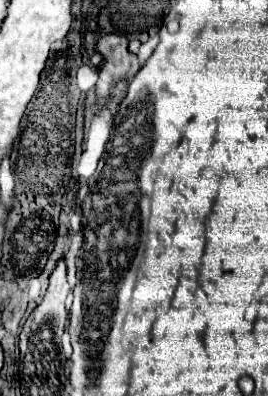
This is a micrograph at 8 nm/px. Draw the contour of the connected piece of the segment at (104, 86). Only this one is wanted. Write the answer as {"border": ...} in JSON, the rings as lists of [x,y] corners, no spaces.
{"border":[[[105,35],[97,43],[97,51],[103,53],[105,65],[99,69],[99,81],[95,85],[99,101],[107,99],[111,91],[111,83],[115,79],[123,79],[135,73],[139,67],[137,55],[127,51],[127,39],[121,35]]]}

